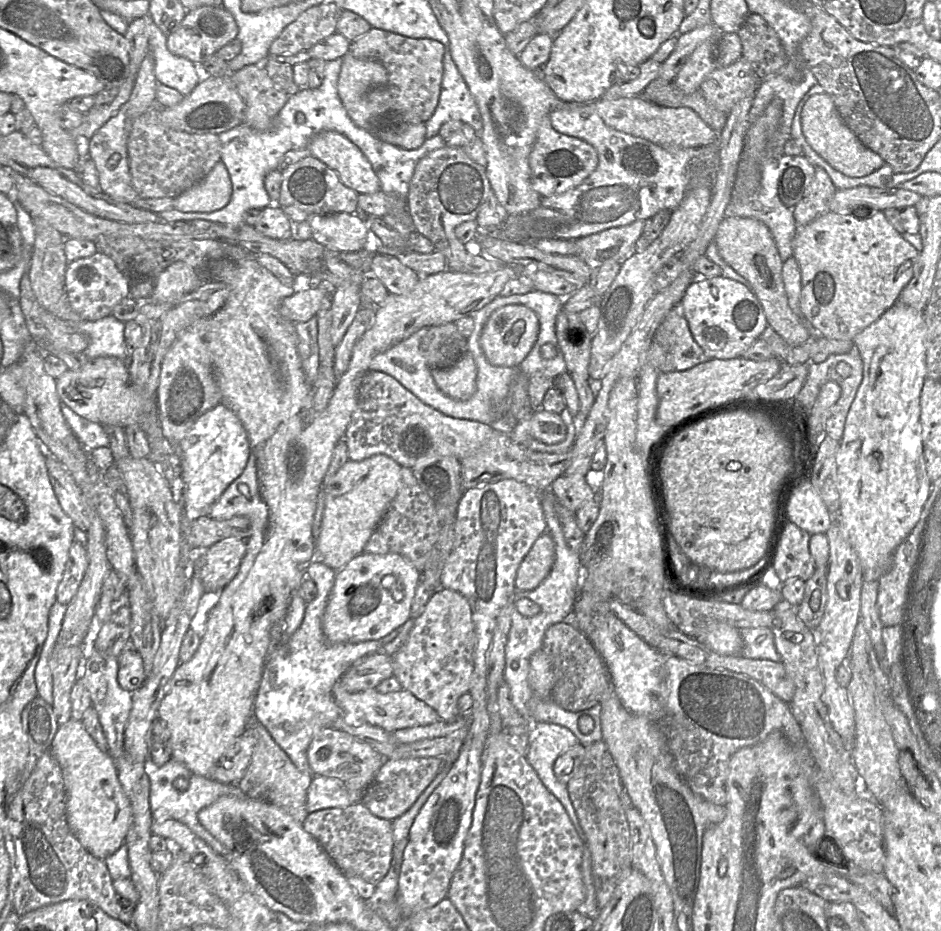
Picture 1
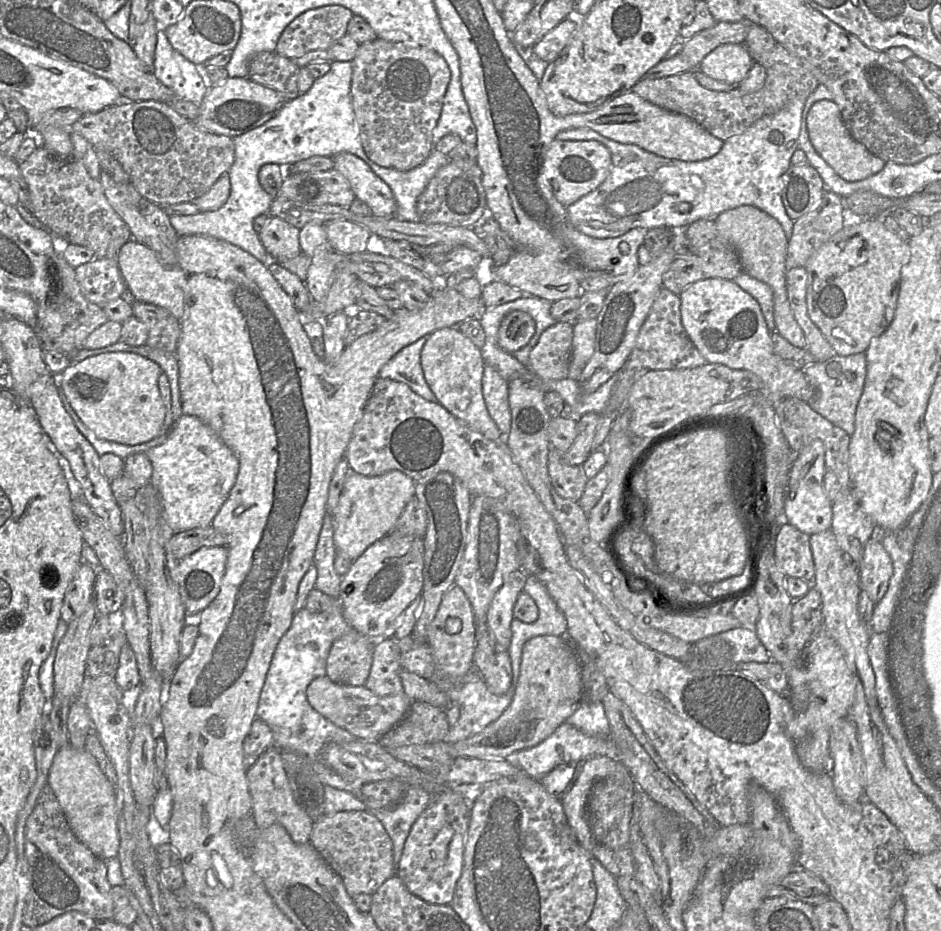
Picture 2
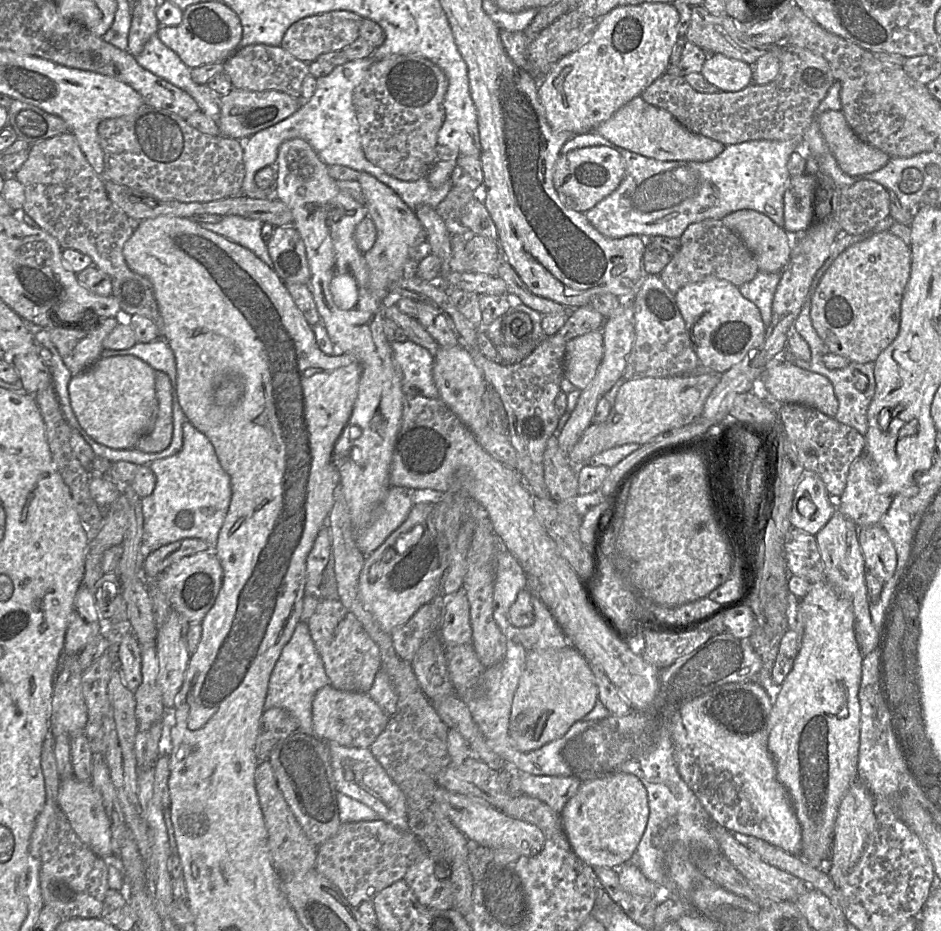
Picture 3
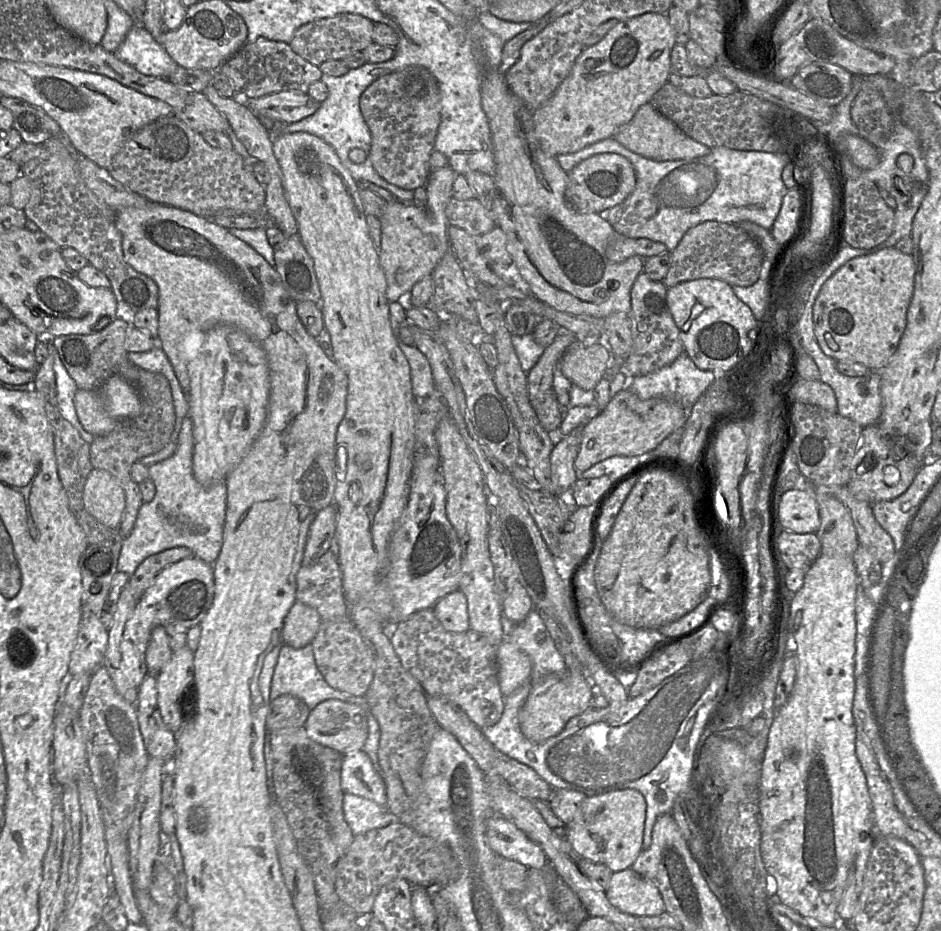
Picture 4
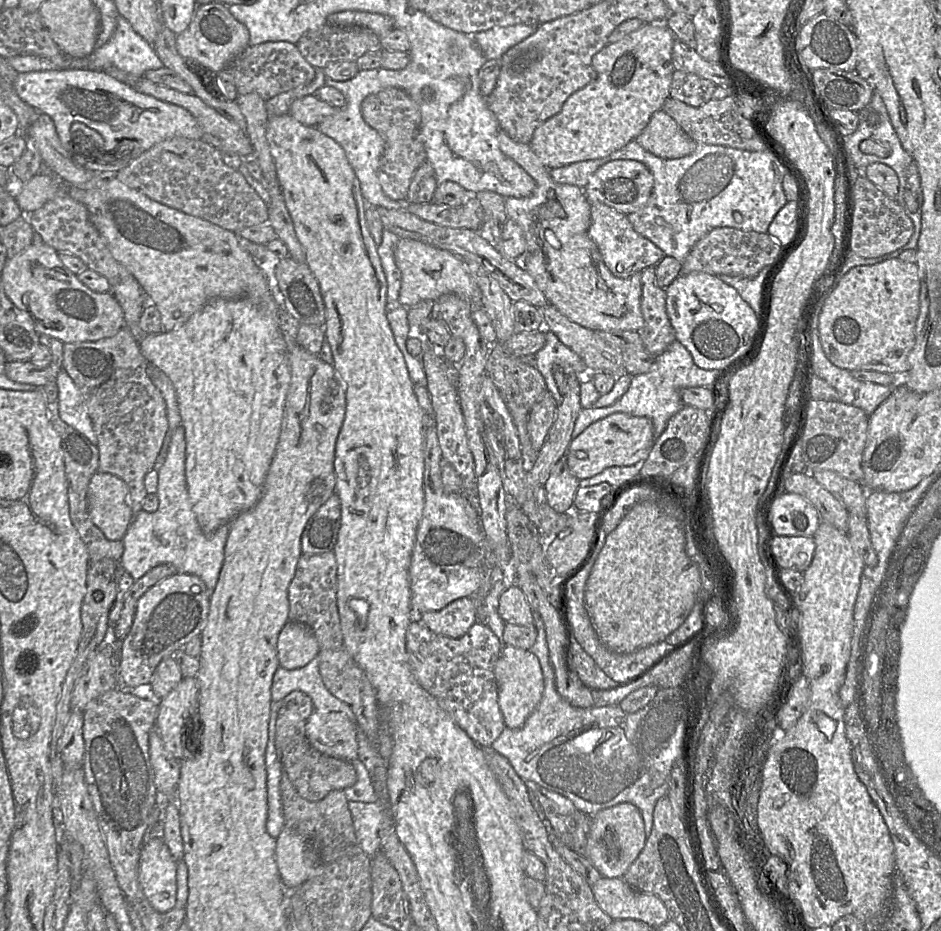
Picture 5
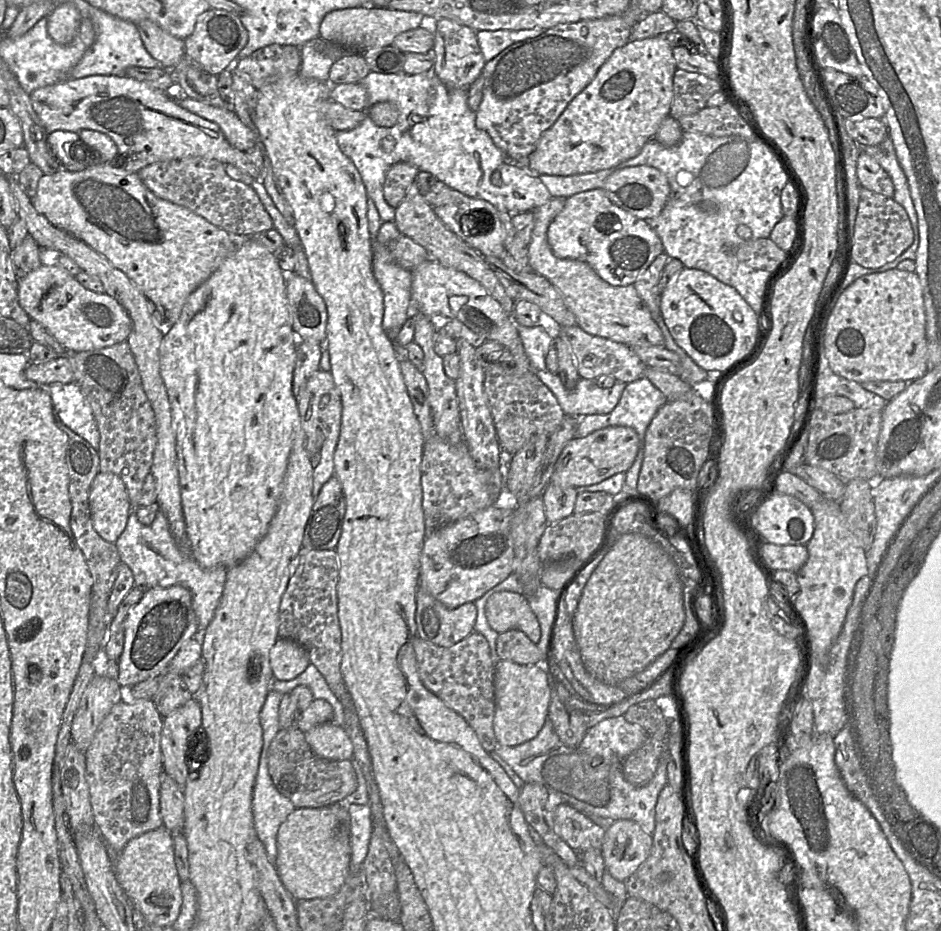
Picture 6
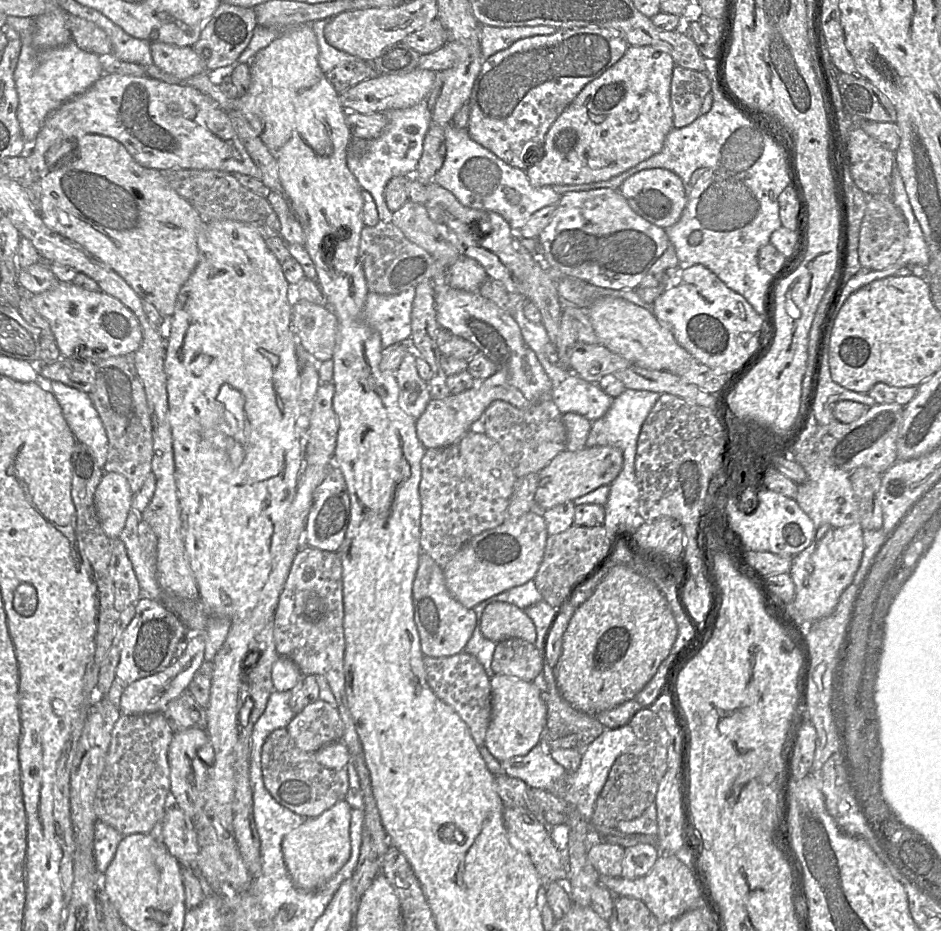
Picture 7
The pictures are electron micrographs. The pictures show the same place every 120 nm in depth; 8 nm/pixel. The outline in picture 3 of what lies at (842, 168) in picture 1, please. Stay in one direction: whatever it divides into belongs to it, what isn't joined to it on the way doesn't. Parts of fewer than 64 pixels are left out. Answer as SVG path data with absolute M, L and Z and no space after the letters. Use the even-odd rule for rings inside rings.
M841 110L822 113L819 126L839 167L850 176L875 172L890 159L885 152L863 142L851 129Z

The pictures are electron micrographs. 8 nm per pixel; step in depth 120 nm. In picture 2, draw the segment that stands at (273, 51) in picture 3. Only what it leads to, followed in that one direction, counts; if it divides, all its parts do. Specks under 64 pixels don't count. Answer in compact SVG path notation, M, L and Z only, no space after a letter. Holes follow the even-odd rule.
M260 52L249 62L248 78L258 84L272 88L286 100L300 95L298 74L300 68L291 59L274 52Z

